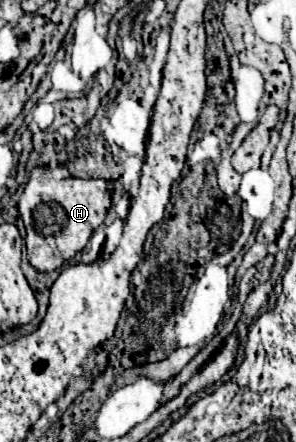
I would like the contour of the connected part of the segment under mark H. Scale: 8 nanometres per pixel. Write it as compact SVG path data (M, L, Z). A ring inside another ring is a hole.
M34 168L18 200L18 210L26 226L26 248L30 264L40 272L60 268L66 260L70 260L86 246L92 232L104 222L108 206L110 190L104 180L56 180L50 170Z

